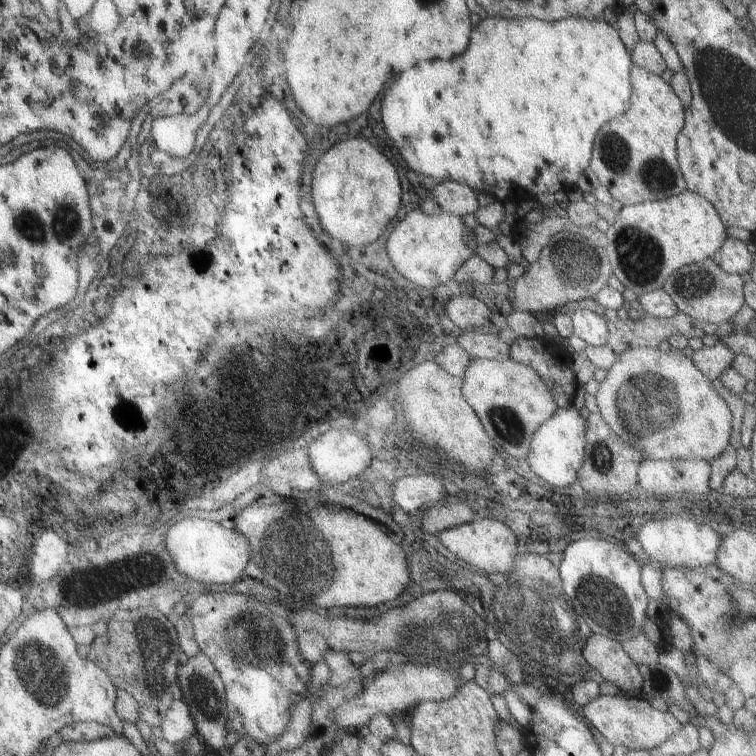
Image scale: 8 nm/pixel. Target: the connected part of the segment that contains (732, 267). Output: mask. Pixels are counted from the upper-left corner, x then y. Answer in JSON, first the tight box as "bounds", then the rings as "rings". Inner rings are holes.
{"bounds":[711,236,752,275],"rings":[[[729,236],[711,256],[711,260],[723,271],[729,274],[743,275],[752,267],[751,255],[746,243]]]}

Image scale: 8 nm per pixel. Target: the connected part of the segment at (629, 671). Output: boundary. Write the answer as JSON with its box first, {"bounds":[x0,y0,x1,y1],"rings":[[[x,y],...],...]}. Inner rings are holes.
{"bounds":[581,633,642,692],"rings":[[[592,633],[583,644],[581,656],[590,666],[591,674],[614,684],[621,692],[635,692],[640,688],[642,678],[637,665],[616,640]]]}

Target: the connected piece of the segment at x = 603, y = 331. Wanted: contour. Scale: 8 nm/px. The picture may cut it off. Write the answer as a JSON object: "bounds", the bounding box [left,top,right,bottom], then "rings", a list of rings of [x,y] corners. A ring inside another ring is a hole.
{"bounds":[571,310,609,346],"rings":[[[573,310],[571,312],[572,332],[577,338],[581,338],[586,345],[601,346],[609,338],[607,324],[596,311]]]}

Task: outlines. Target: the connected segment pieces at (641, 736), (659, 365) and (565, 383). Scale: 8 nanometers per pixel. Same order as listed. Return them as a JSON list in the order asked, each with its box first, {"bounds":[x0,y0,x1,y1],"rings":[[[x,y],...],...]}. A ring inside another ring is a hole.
[{"bounds":[578,695,681,750],"rings":[[[597,695],[591,702],[587,702],[583,708],[578,708],[580,717],[589,721],[603,738],[612,745],[623,745],[628,750],[650,750],[658,744],[665,742],[671,734],[675,734],[681,723],[677,722],[671,714],[661,712],[649,702],[627,698],[625,695]]]},{"bounds":[594,348,731,462],"rings":[[[629,348],[621,352],[606,371],[605,378],[598,382],[599,386],[594,394],[597,411],[605,424],[623,440],[623,444],[635,448],[642,459],[710,462],[729,444],[731,413],[727,404],[711,388],[711,380],[707,380],[680,350],[662,352],[658,348]]]},{"bounds":[508,337,579,408],"rings":[[[517,337],[508,358],[534,370],[559,408],[571,406],[579,385],[570,367],[572,357],[566,350],[544,339]]]}]

